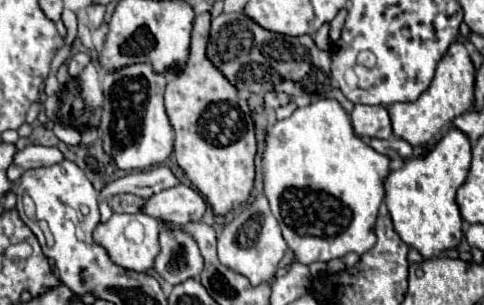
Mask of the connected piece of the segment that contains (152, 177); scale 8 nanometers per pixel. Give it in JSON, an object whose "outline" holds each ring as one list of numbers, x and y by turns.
{"outline":[[159,166,159,168,147,170,147,172,127,174,123,178,117,178,117,180,105,184,99,190,99,200,107,200,117,194,135,194,141,198,149,198,151,194,157,194,157,192,177,186,177,184,179,182,173,176,173,172,167,166]]}

